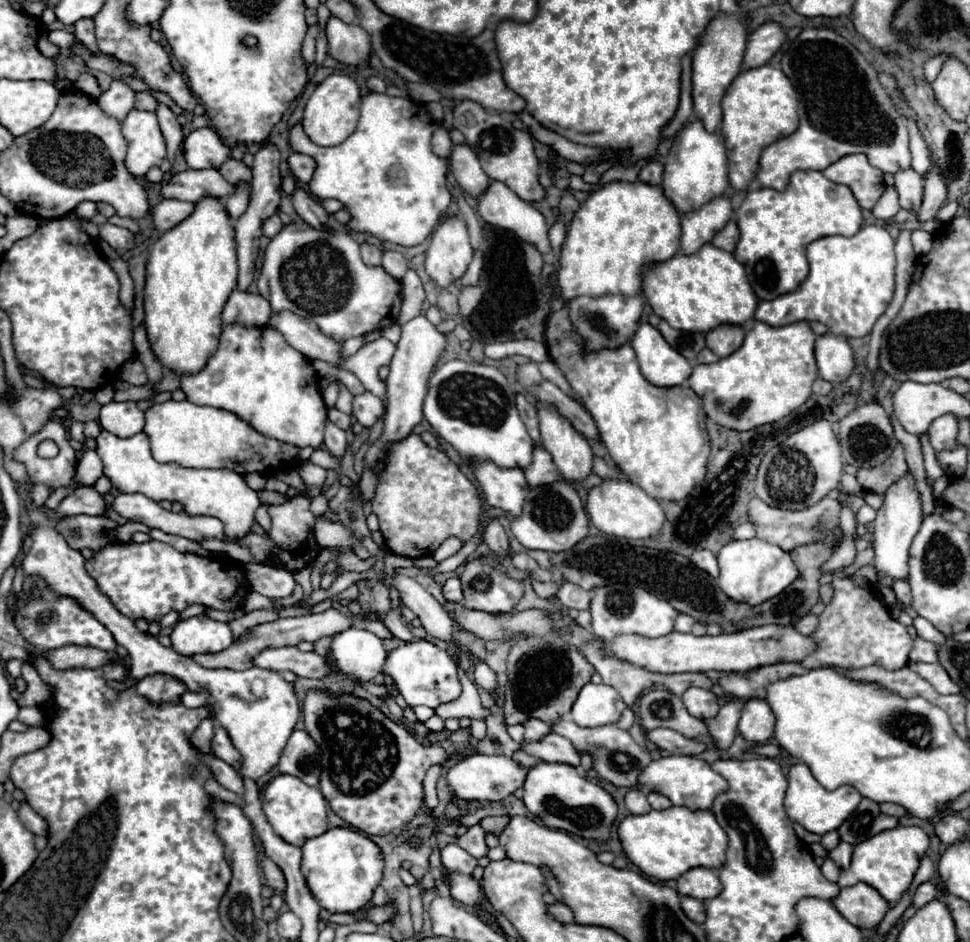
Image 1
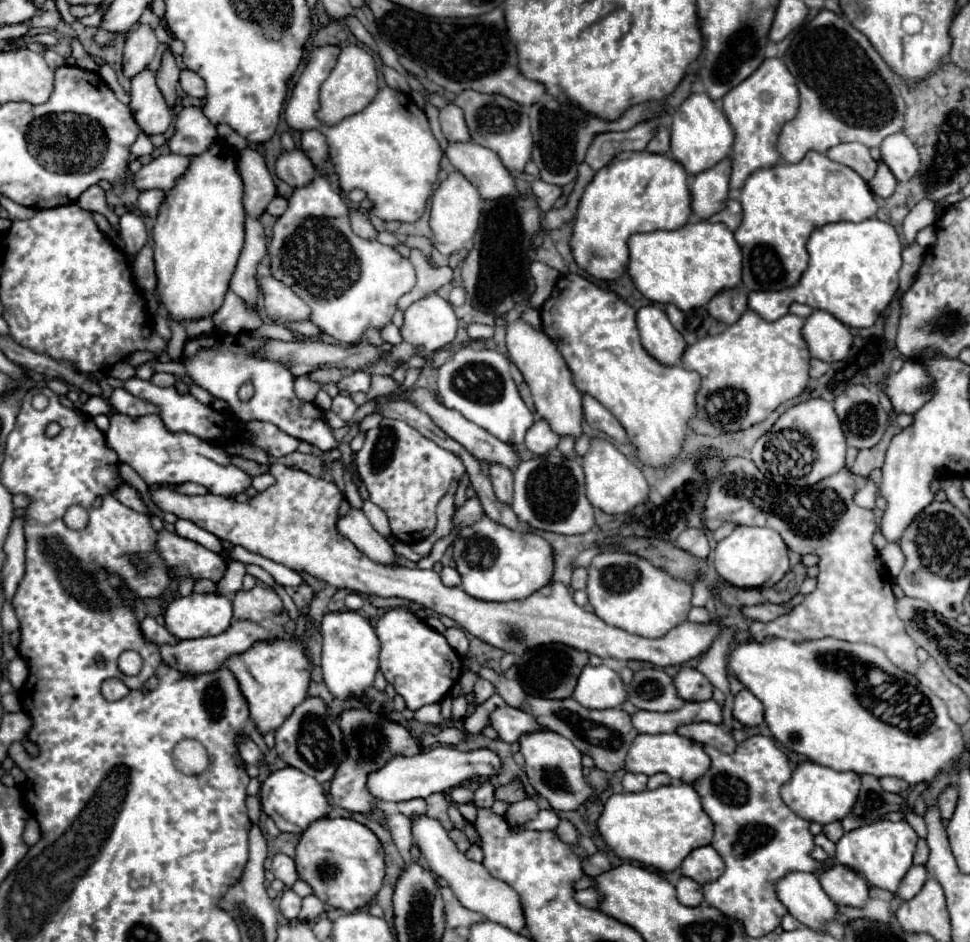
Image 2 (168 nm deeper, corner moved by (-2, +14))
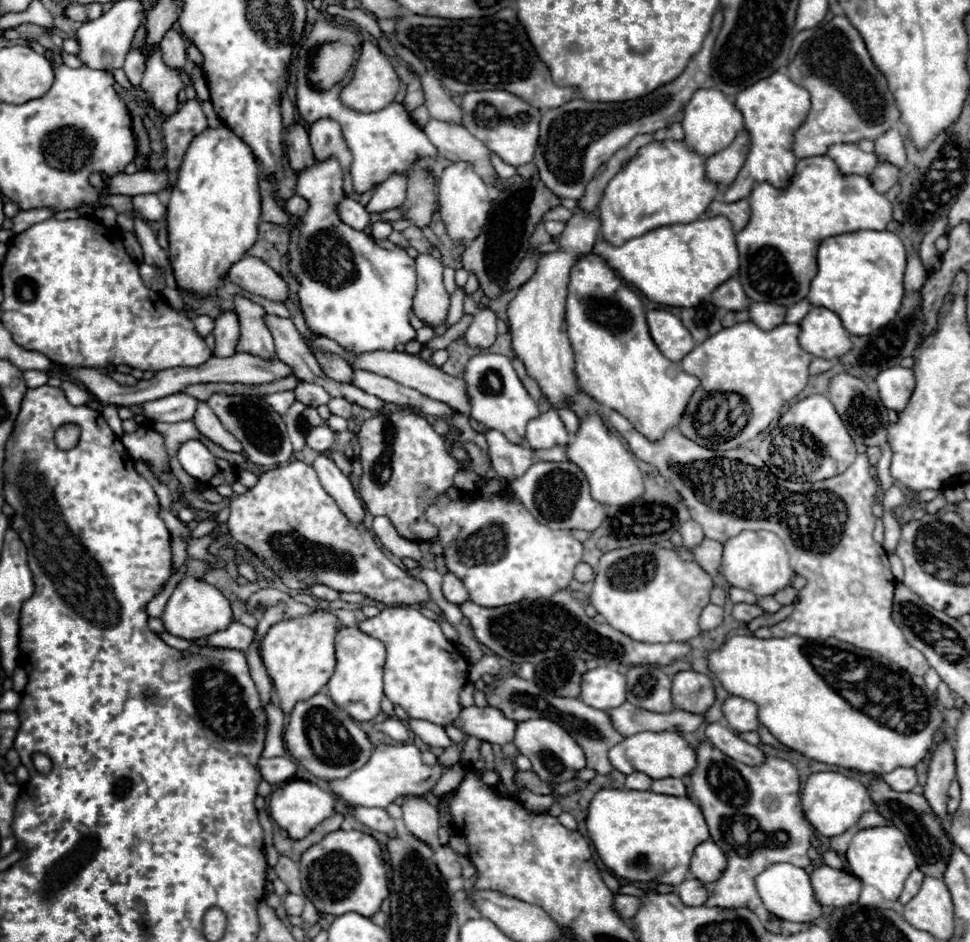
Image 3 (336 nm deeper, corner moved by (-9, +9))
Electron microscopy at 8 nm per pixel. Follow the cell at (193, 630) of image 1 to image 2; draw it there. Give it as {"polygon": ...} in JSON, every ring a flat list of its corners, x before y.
{"polygon":[[199,594,179,596,165,608,165,628,179,640,215,636,229,628,233,608,229,596]]}

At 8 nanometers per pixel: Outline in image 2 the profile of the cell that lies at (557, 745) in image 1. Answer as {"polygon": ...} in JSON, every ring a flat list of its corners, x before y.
{"polygon":[[501,706,501,708,493,710,489,716,489,726,493,726,497,730,499,740,503,740,503,742,517,742,521,734,543,728,541,724,535,722,533,716,529,716,527,712,523,712,519,708,511,708,511,706]]}

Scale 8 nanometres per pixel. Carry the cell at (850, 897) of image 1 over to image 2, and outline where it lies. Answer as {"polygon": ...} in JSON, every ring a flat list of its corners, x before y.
{"polygon":[[835,864,829,870,819,874,819,884,827,892,827,896,839,906,861,908,869,896,867,880,855,870]]}

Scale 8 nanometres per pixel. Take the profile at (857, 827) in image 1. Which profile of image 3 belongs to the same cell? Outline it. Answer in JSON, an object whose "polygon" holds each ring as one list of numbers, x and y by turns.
{"polygon":[[876,777,870,783,868,791,870,791,870,797,872,797,872,803,874,803,876,811,882,817,886,817,894,827,898,827,900,831,904,831,908,835,908,845,912,847,912,851,914,851,914,855,918,859,918,869,924,875,942,879,946,863,948,863,948,855,952,851,952,841,944,833,942,823,932,815,932,809,928,807,928,801,918,793,896,793,896,791,892,791,884,783,882,777]]}

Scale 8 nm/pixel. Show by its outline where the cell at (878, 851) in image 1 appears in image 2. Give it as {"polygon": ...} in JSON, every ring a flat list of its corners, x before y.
{"polygon":[[879,820,861,828,855,828,851,832,845,832,843,838,837,842,837,854,835,860,843,866,849,866,851,870,857,870,869,886,895,892,901,878,913,864,913,852,917,844,915,830,905,822,891,822,891,820]]}

